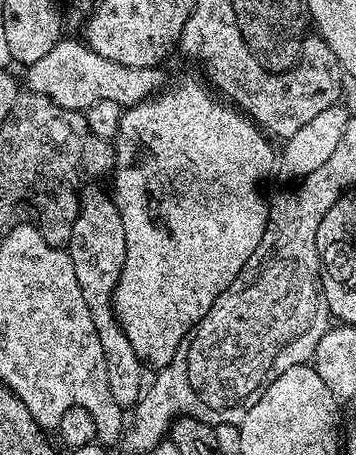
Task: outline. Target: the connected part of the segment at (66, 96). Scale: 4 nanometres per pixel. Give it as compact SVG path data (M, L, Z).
M59 39L56 47L44 55L44 59L36 59L36 63L25 70L25 88L29 92L52 99L65 109L86 111L90 106L100 103L100 99L112 99L112 103L123 107L138 105L167 88L165 68L124 67L120 63L112 63L112 59L104 59L104 55L96 55L81 40L66 40Z

